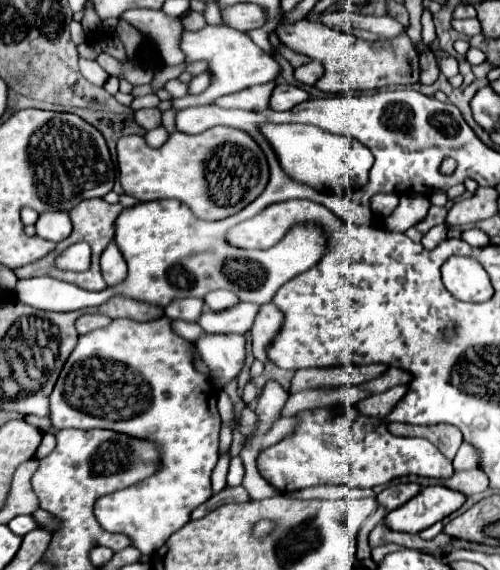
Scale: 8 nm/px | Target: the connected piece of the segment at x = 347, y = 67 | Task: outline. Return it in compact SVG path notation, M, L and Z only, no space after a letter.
M302 19L298 23L278 27L276 35L292 51L316 59L324 65L324 75L322 79L318 79L316 87L326 93L372 91L384 85L410 87L420 81L420 53L406 33L388 41L366 41L332 29L324 23Z

